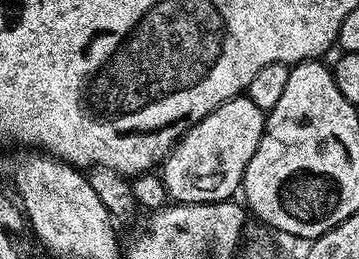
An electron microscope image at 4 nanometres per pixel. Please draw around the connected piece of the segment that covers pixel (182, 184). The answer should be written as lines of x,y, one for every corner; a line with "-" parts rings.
246,94
221,102
217,110
205,114
201,122
192,126
186,134
171,147
171,153
163,159
161,179
168,197
176,204
216,204
232,199
243,186
243,175
249,166
249,158
257,154
257,146
263,137
265,113

